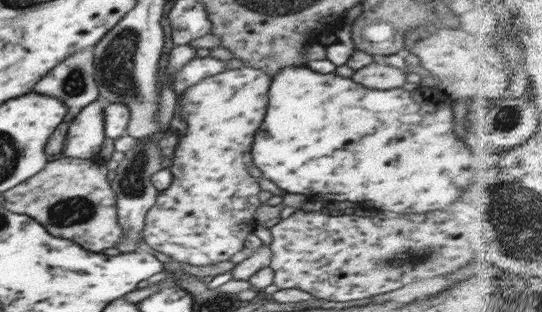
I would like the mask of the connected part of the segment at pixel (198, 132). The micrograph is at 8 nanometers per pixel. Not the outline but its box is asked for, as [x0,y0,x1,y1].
[142,66,273,266]

